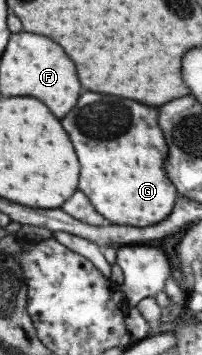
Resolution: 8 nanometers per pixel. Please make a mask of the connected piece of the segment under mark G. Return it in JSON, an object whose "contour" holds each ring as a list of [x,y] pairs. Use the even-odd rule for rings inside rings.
{"contour":[[[82,93],[78,97],[78,103],[66,113],[66,117],[60,119],[78,155],[78,165],[80,165],[78,191],[82,191],[90,199],[92,207],[114,225],[136,225],[136,227],[154,225],[162,221],[174,207],[176,188],[166,179],[162,169],[166,157],[166,143],[156,123],[156,117],[158,111],[154,107],[142,105],[138,101],[100,95],[100,93]],[[128,115],[130,115],[130,127],[126,125],[126,131],[122,133],[122,117]]]}

